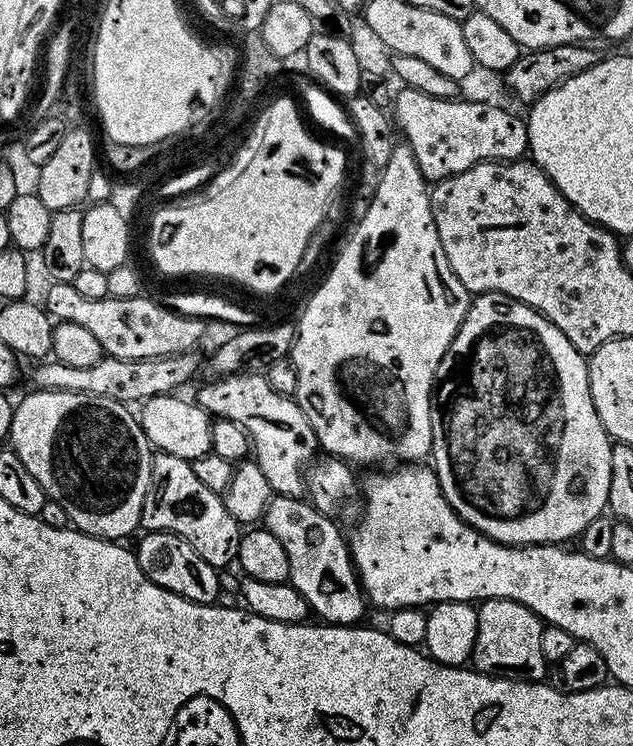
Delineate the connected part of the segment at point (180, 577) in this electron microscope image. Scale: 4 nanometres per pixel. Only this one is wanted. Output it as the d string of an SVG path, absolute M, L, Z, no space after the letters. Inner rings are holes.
M144 532L141 537L134 545L136 561L154 586L162 586L162 590L170 590L195 604L214 604L221 599L218 569L210 566L190 542L173 532Z

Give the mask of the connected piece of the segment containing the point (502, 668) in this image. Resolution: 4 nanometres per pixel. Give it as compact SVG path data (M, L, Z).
M486 600L477 607L478 638L474 642L471 667L478 672L540 682L545 679L542 630L546 626L529 608L513 600Z

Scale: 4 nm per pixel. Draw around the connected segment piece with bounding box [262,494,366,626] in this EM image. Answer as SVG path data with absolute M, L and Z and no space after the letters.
M273 495L266 507L262 517L263 527L268 529L278 542L282 542L282 550L286 550L290 570L288 571L288 580L306 598L309 609L316 612L321 621L338 624L341 626L352 626L364 616L366 609L366 597L363 588L360 587L360 577L356 574L356 567L352 565L352 555L350 553L349 543L346 536L343 536L336 527L337 521L324 516L316 509L311 502L300 496L281 496Z

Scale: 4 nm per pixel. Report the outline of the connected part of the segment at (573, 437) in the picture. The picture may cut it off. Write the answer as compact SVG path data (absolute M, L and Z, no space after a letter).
M486 292L477 295L475 299L468 305L468 313L460 324L459 330L454 334L454 338L450 342L444 357L442 358L438 370L436 371L436 379L438 383L435 385L432 394L432 409L430 410L430 418L432 419L432 450L430 453L430 464L436 473L442 494L446 498L446 502L450 502L450 506L456 513L467 522L472 528L477 528L484 536L489 536L491 540L497 540L499 544L558 544L563 545L564 540L579 537L580 533L586 530L586 526L590 526L590 522L594 522L594 518L605 515L608 508L608 495L610 494L610 450L613 441L610 439L608 431L602 426L602 422L598 418L598 410L594 410L594 402L590 398L590 382L588 381L588 361L585 353L578 351L574 346L570 346L570 338L566 338L566 334L562 334L562 330L558 330L558 326L554 326L540 312L536 312L530 306L526 306L517 300L511 300L508 296L500 296L496 292Z

